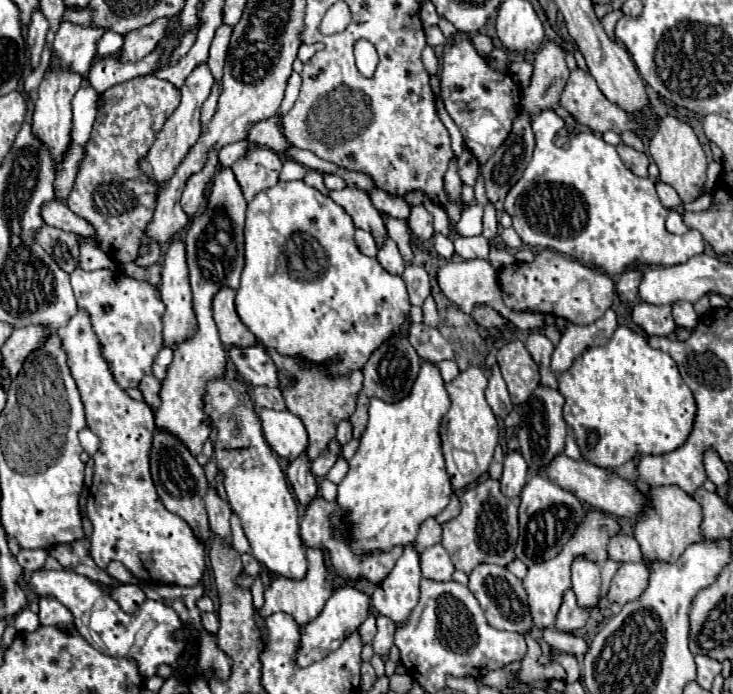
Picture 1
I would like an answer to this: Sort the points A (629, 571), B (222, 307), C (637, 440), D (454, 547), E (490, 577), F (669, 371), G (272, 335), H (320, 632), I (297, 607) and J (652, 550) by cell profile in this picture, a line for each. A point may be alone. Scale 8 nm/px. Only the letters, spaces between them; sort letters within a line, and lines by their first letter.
A
B
C F
D
E
G
H
I
J

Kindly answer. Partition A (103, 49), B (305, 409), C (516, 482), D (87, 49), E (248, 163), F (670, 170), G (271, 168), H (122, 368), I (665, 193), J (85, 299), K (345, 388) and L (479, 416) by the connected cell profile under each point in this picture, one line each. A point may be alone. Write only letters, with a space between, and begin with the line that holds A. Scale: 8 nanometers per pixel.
A
B K
C
D
E G
F
H J
I
L

